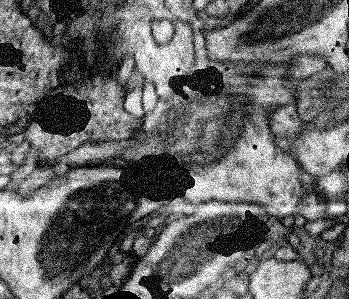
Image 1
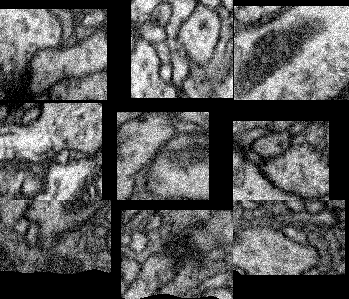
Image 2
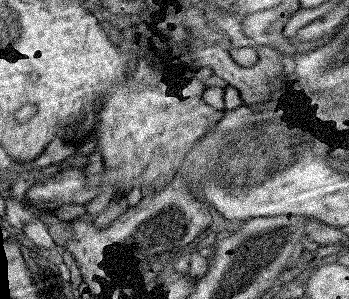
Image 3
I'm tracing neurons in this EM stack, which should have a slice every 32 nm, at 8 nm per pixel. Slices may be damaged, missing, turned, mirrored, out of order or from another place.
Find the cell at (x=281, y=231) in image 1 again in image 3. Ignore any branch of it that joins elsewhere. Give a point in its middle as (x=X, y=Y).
(x=322, y=235)

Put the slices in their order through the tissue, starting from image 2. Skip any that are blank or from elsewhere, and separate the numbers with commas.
2, 3, 1

